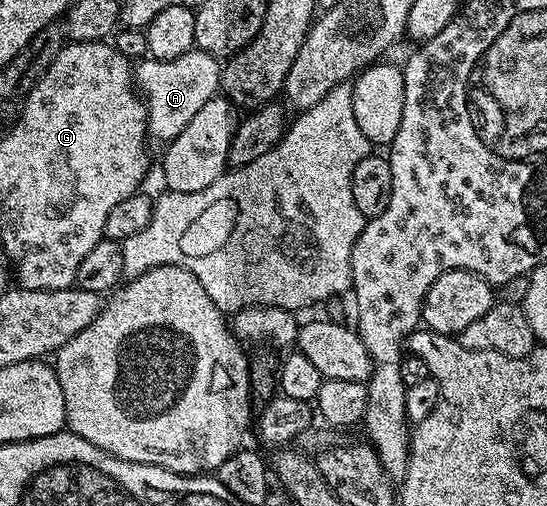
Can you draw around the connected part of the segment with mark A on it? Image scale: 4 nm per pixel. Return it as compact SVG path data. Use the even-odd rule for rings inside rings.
M192 48L189 52L176 58L164 60L147 56L136 61L133 66L133 81L142 97L144 106L147 108L148 135L152 139L160 138L160 143L163 144L173 141L183 131L185 124L189 124L189 120L193 120L193 115L203 107L205 100L214 98L220 93L220 73L220 59L198 48Z

